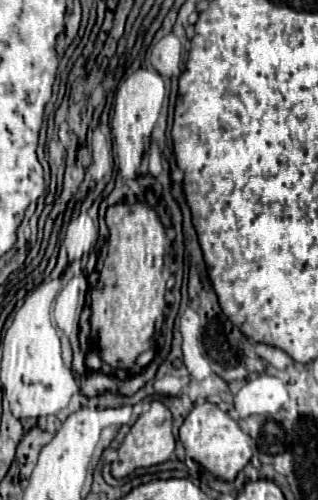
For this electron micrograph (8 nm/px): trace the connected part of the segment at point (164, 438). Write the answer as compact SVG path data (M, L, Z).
M153 401L151 409L145 411L135 425L131 427L131 431L127 433L125 441L119 447L119 461L111 463L111 475L121 479L125 475L129 475L131 471L139 469L139 467L151 467L151 465L159 465L163 461L167 461L171 457L171 453L175 451L175 437L171 433L171 411L161 403L161 401Z

